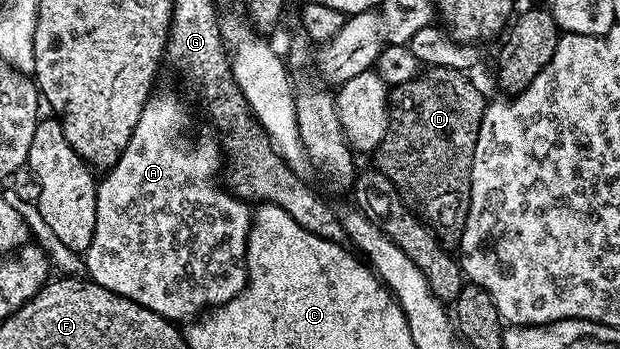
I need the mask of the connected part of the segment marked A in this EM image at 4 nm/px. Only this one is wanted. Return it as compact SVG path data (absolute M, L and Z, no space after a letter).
M157 92L150 97L149 103L143 108L143 116L139 116L139 124L135 124L135 132L131 132L131 140L127 148L123 148L117 163L104 171L103 177L97 184L95 236L83 255L84 269L92 281L119 296L127 296L127 300L135 300L135 304L143 304L143 308L151 308L151 312L170 320L196 319L218 306L226 306L232 298L241 294L245 283L249 280L249 270L245 267L245 253L249 243L249 228L253 225L254 211L248 201L238 198L226 187L225 191L217 183L217 173L220 170L222 173L223 170L223 146L216 137L214 138L209 134L196 134L193 131L193 114L189 111L188 104L179 95Z

